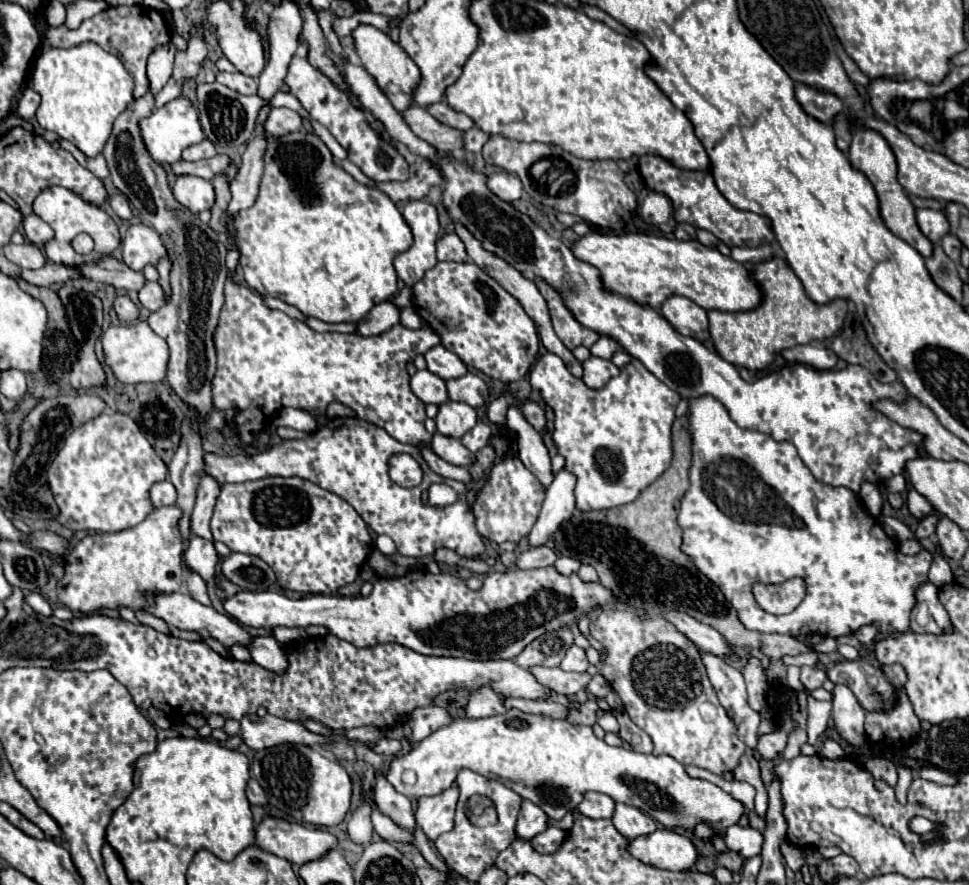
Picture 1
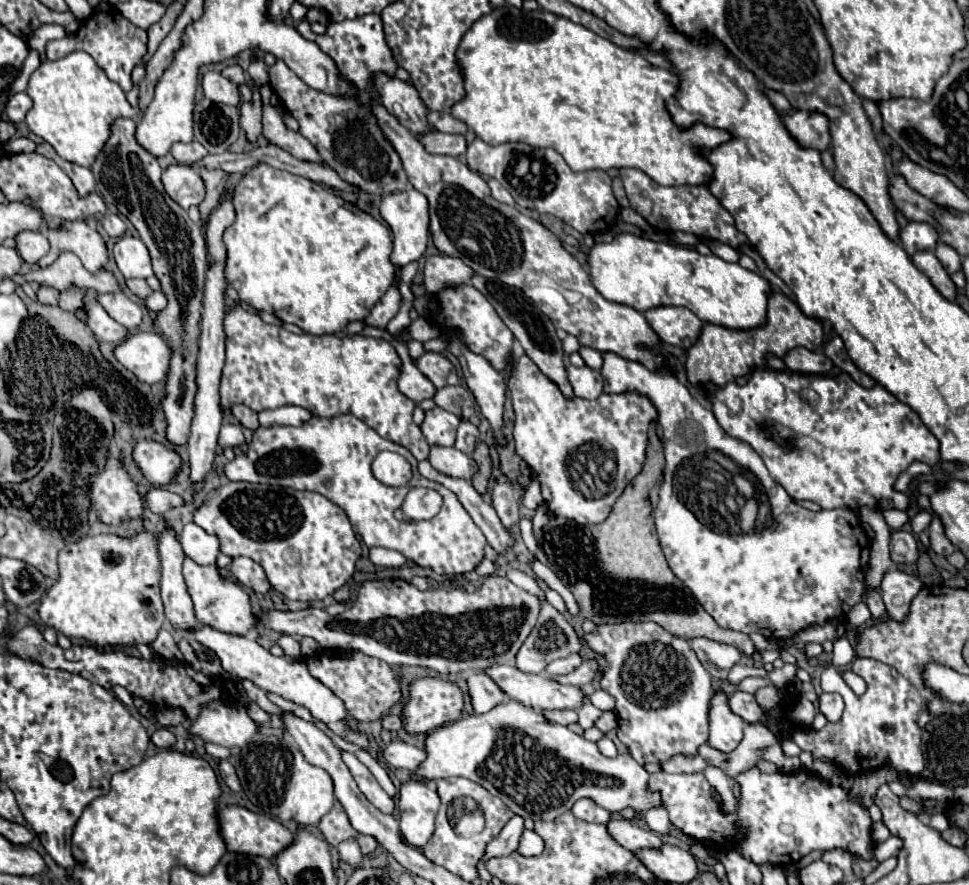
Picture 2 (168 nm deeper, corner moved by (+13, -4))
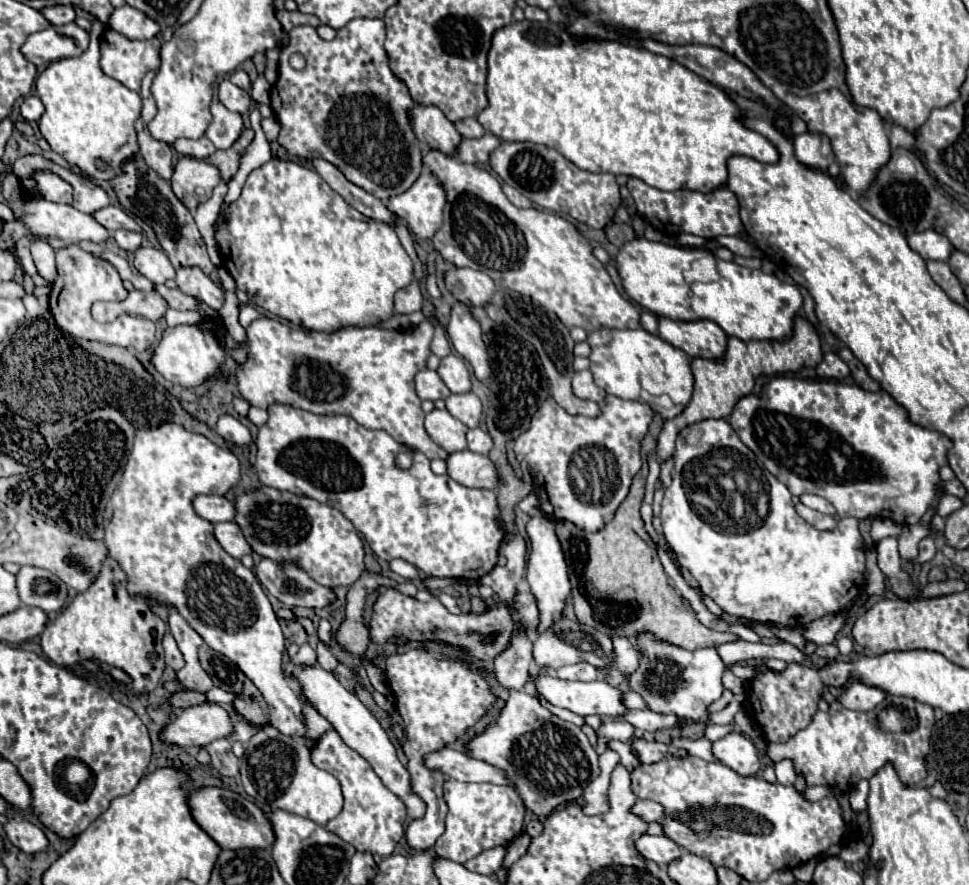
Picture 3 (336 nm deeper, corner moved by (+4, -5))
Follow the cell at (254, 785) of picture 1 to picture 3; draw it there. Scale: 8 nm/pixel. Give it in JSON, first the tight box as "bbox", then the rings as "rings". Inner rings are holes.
{"bbox":[206,740,238,776],"rings":[[[214,740],[206,746],[206,750],[212,758],[212,768],[216,768],[220,776],[238,776],[238,758],[230,750],[230,740]]]}

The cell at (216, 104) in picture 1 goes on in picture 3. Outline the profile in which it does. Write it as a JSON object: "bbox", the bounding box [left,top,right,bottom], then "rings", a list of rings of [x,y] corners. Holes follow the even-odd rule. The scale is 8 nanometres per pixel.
{"bbox":[206,100,244,150],"rings":[[[214,100],[210,104],[210,112],[212,112],[212,122],[206,128],[206,138],[218,150],[226,150],[226,148],[230,148],[240,138],[240,134],[244,130],[242,116],[236,114],[236,112],[230,112],[218,100]]]}

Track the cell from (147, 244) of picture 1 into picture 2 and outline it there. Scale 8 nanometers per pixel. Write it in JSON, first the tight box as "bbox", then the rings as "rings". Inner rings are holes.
{"bbox":[113,237,153,279],"rings":[[[121,237],[115,247],[113,255],[117,261],[119,271],[129,279],[129,277],[141,277],[147,279],[153,275],[151,269],[151,257],[145,247],[145,243],[137,237]]]}

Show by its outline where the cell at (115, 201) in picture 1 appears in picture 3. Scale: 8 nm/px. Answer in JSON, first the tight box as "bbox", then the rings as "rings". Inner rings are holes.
{"bbox":[114,230,142,252],"rings":[[[116,230],[114,238],[116,238],[120,248],[130,250],[130,252],[134,252],[142,242],[142,234],[140,232],[132,232],[132,230]]]}

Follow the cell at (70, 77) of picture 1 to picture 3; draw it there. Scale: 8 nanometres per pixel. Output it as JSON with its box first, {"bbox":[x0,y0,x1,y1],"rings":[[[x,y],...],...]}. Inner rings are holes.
{"bbox":[36,19,142,180],"rings":[[[94,19],[89,31],[88,50],[76,58],[52,62],[36,78],[36,92],[46,106],[42,122],[38,122],[42,136],[68,164],[76,164],[82,172],[96,180],[110,180],[120,172],[120,164],[124,160],[138,154],[134,122],[142,110],[140,94],[128,90],[124,84],[108,78],[100,70],[100,38],[103,31],[103,24]]]}

